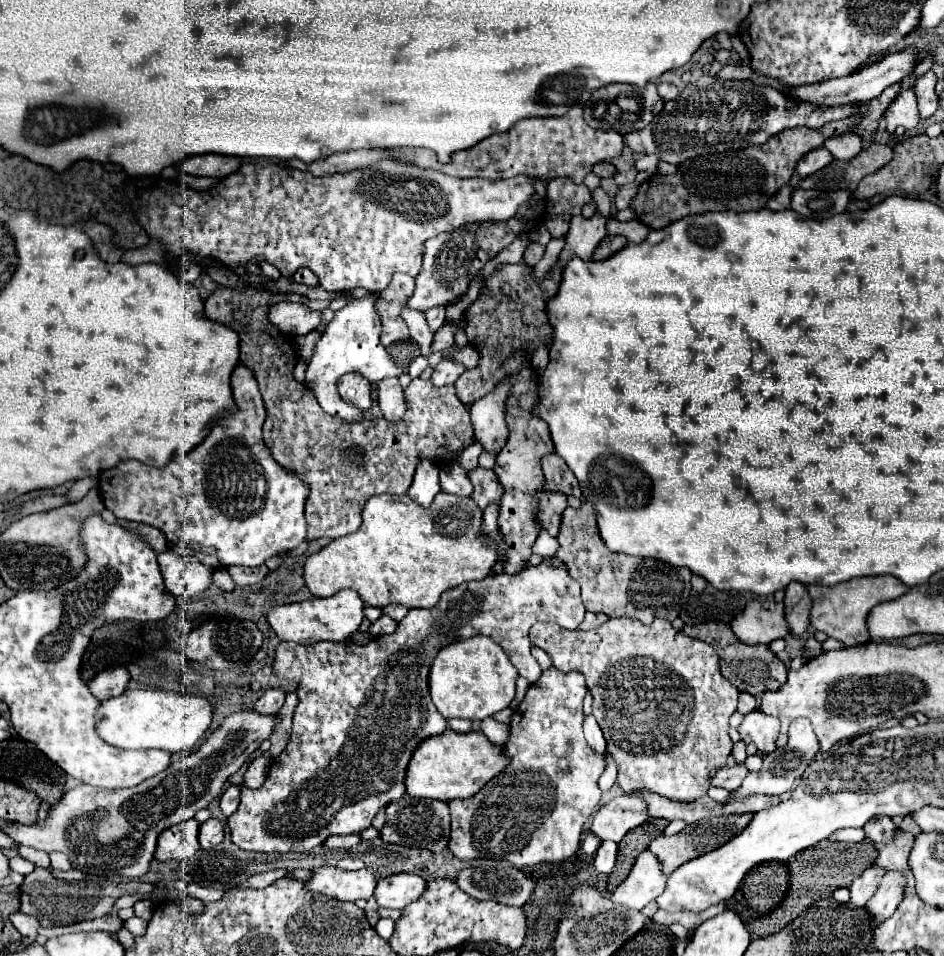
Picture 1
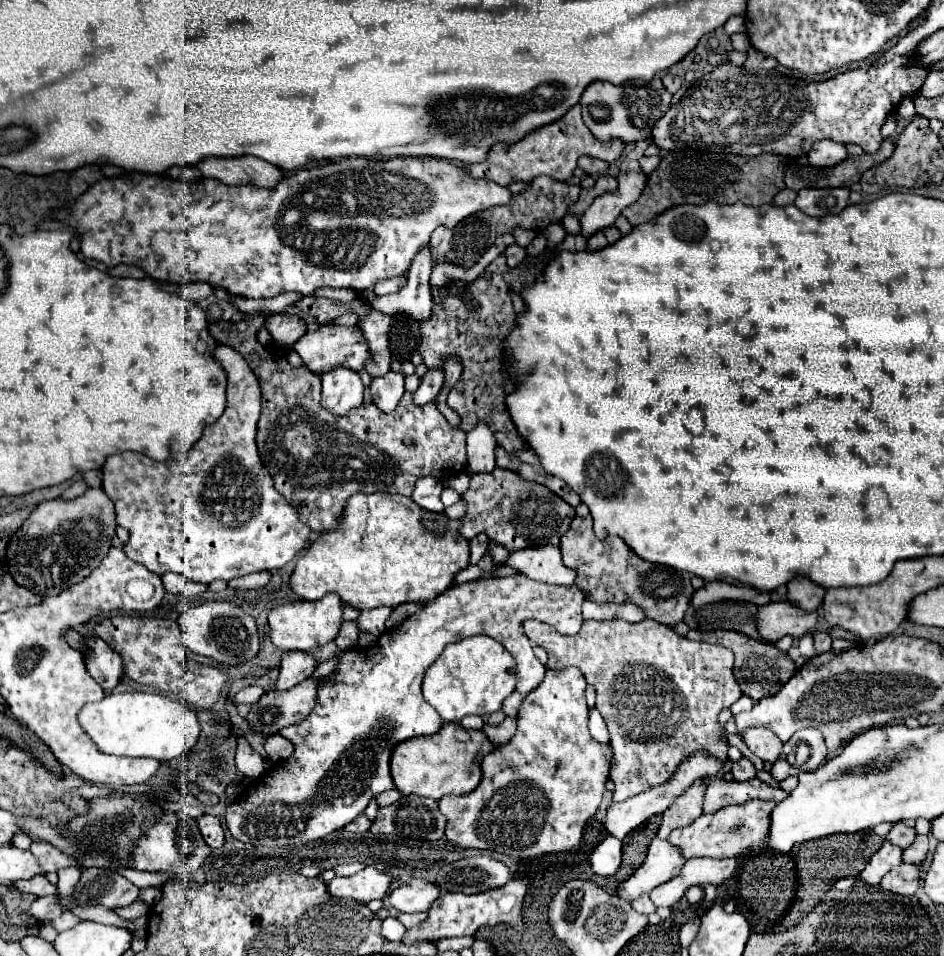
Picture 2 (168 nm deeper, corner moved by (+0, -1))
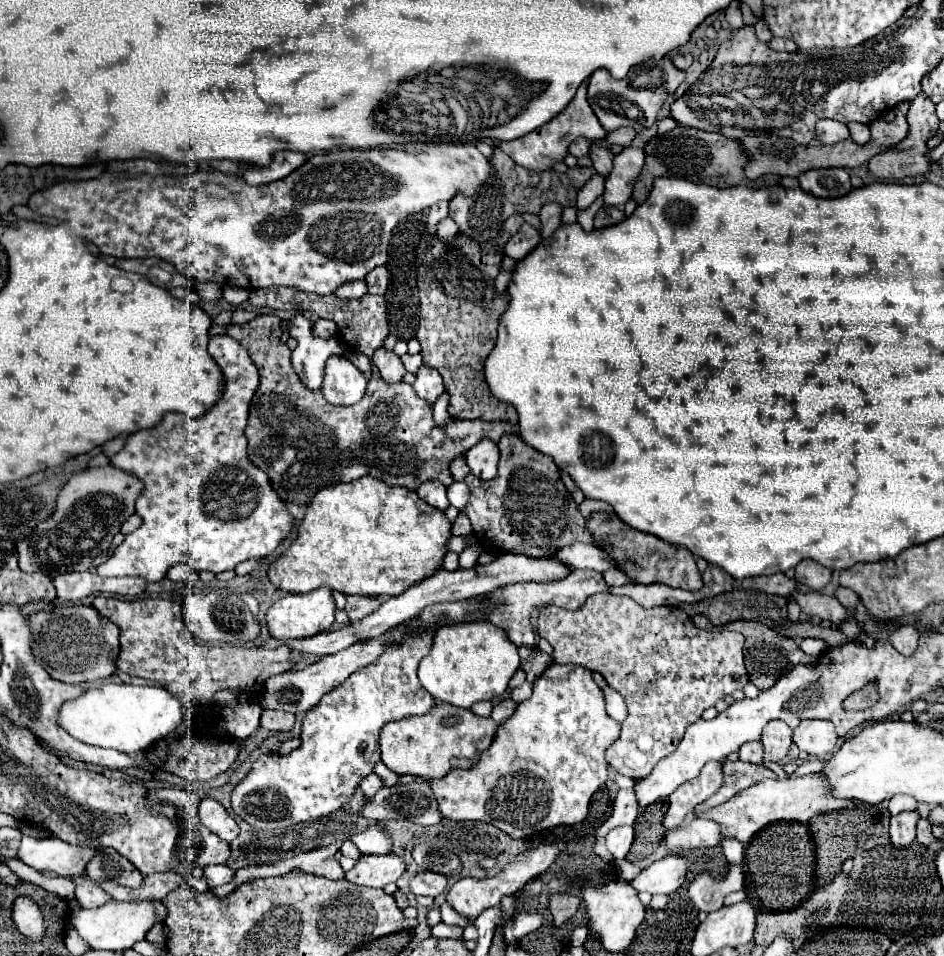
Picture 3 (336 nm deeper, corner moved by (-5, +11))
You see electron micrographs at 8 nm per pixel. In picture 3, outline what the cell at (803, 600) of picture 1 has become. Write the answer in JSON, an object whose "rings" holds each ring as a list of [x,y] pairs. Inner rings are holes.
{"rings":[[[806,559],[806,561],[800,561],[796,565],[796,581],[800,585],[812,589],[812,591],[824,589],[826,583],[830,581],[830,577],[832,577],[832,571],[826,569],[826,567],[822,567],[822,565],[818,565],[816,561]]]}

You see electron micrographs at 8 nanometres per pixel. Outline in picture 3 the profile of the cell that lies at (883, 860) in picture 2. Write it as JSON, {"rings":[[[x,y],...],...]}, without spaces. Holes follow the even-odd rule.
{"rings":[[[902,811],[890,819],[890,843],[894,847],[910,847],[916,839],[916,823],[920,819],[918,811]]]}

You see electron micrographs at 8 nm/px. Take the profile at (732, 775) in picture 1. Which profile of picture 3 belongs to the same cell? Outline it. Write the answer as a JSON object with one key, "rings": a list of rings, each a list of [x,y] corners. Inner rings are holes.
{"rings":[[[752,741],[752,743],[742,745],[740,751],[738,751],[738,755],[740,755],[742,761],[762,763],[762,741]]]}

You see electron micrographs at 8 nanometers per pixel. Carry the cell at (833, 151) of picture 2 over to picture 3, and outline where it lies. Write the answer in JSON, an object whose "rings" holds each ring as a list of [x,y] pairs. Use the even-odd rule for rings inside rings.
{"rings":[[[822,119],[816,123],[816,137],[820,139],[820,143],[824,145],[832,145],[838,141],[844,141],[850,137],[848,127],[842,125],[842,121],[834,121],[834,119]]]}

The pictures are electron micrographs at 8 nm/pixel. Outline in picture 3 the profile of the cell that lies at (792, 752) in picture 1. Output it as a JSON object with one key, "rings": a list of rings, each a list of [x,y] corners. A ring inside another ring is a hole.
{"rings":[[[806,719],[794,733],[794,743],[808,753],[818,755],[820,759],[828,759],[838,743],[838,735],[830,721]]]}

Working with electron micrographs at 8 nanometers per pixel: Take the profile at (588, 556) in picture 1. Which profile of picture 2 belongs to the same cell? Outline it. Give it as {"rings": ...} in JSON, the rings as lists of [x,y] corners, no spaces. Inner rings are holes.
{"rings":[[[575,517],[571,521],[569,531],[561,537],[561,553],[563,563],[569,569],[577,571],[575,585],[585,593],[587,599],[601,605],[621,605],[633,603],[637,605],[647,619],[659,621],[663,625],[677,625],[683,619],[683,613],[691,601],[693,587],[691,575],[685,571],[675,571],[665,565],[649,563],[637,557],[619,537],[609,537],[609,541],[599,541],[591,527],[591,517]]]}

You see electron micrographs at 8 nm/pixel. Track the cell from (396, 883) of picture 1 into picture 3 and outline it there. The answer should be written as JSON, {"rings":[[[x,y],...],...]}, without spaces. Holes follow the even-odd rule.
{"rings":[[[422,871],[418,873],[412,881],[410,881],[410,891],[414,895],[430,895],[430,897],[438,897],[446,891],[448,879],[446,875],[440,873],[432,873],[432,871]]]}

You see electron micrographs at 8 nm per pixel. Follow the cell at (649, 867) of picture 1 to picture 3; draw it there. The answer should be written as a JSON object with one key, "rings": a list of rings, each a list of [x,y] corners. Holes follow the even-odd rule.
{"rings":[[[694,819],[692,825],[680,827],[678,831],[666,837],[666,843],[672,855],[682,855],[692,847],[698,847],[698,849],[714,847],[714,845],[720,845],[720,841],[722,841],[720,825],[710,819]]]}

